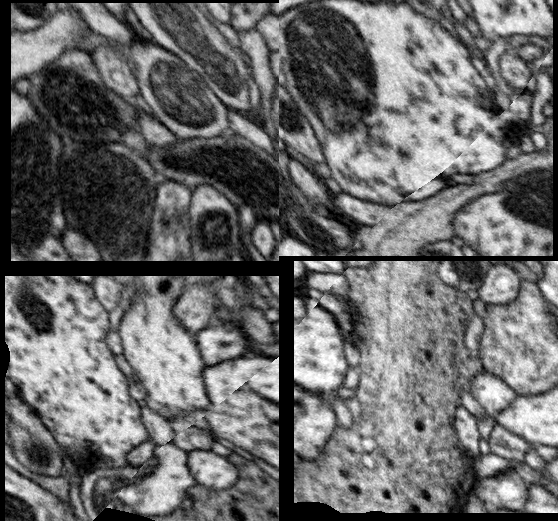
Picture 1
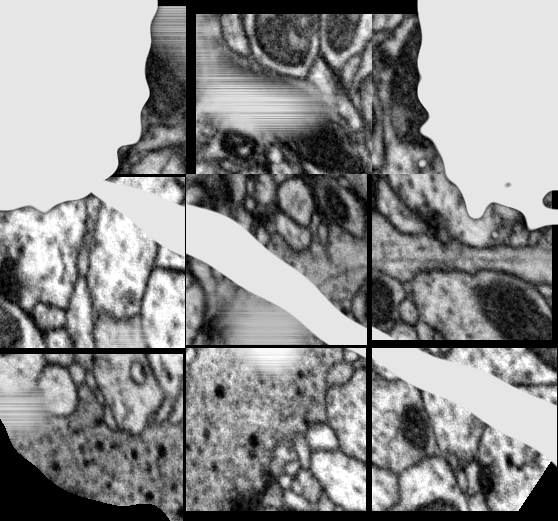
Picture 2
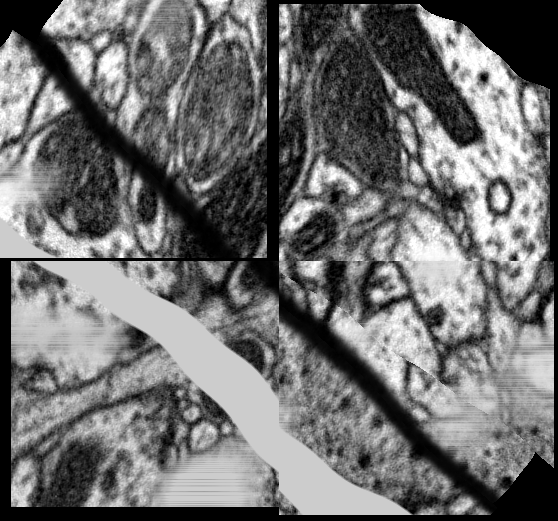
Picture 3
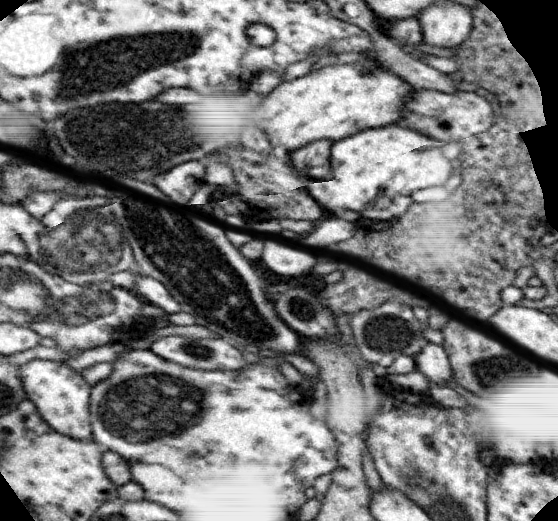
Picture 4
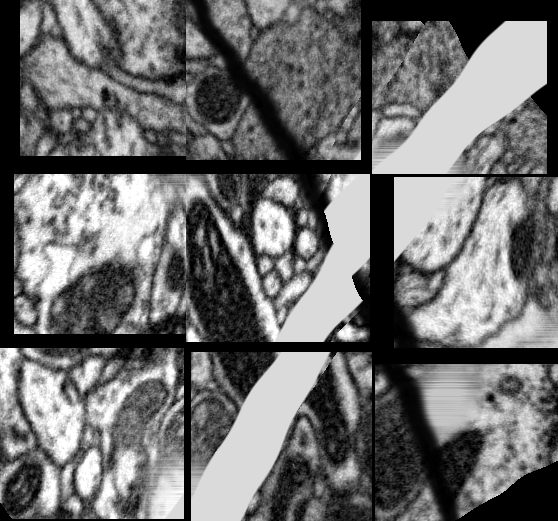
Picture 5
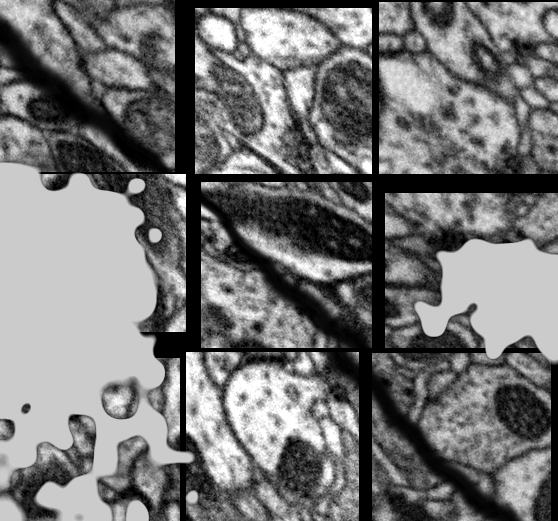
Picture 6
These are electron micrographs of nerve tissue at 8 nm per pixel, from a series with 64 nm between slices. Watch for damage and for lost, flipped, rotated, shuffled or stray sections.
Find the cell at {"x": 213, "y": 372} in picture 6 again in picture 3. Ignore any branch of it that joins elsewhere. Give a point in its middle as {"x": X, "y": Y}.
{"x": 385, "y": 284}

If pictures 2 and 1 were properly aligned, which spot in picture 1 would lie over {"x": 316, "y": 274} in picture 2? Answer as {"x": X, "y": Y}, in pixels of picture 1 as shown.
{"x": 400, "y": 272}

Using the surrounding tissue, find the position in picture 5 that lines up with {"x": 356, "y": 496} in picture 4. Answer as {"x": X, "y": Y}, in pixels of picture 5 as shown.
{"x": 81, "y": 74}

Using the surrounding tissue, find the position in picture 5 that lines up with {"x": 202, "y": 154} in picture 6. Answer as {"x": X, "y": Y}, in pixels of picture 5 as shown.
{"x": 211, "y": 412}

